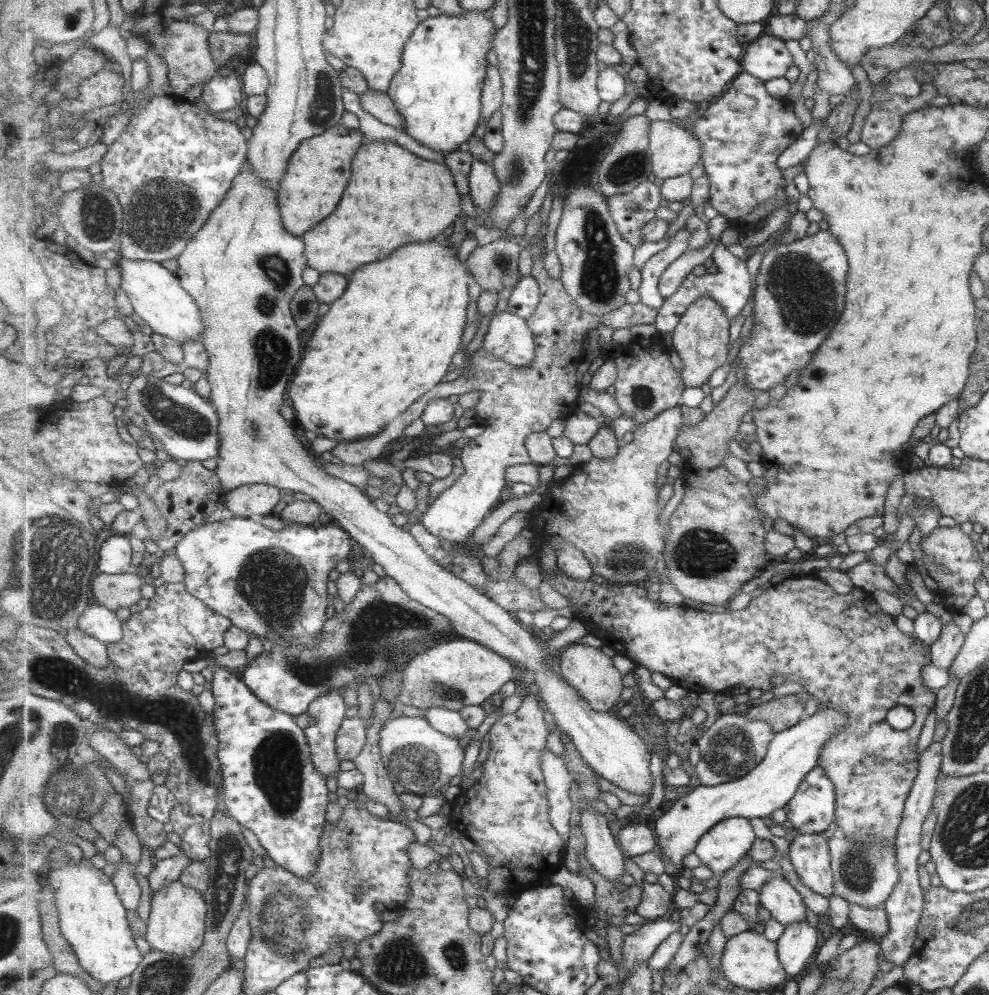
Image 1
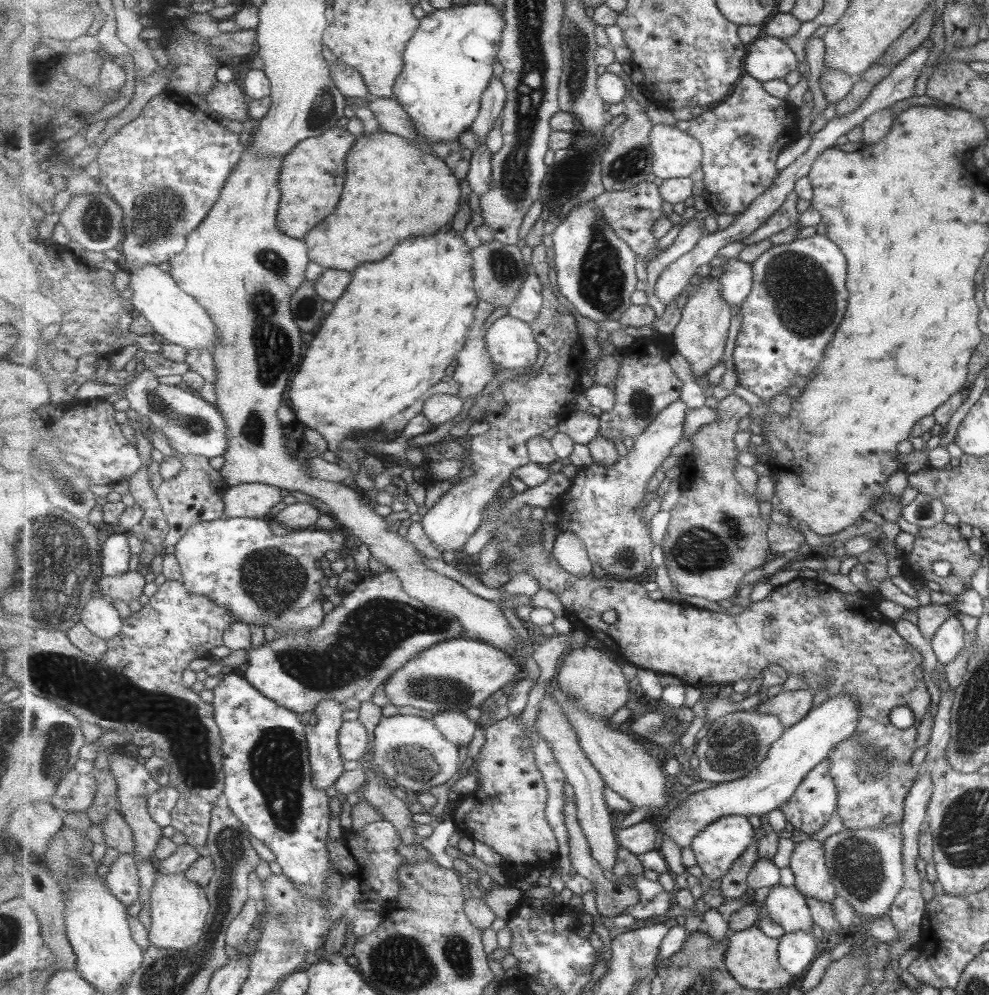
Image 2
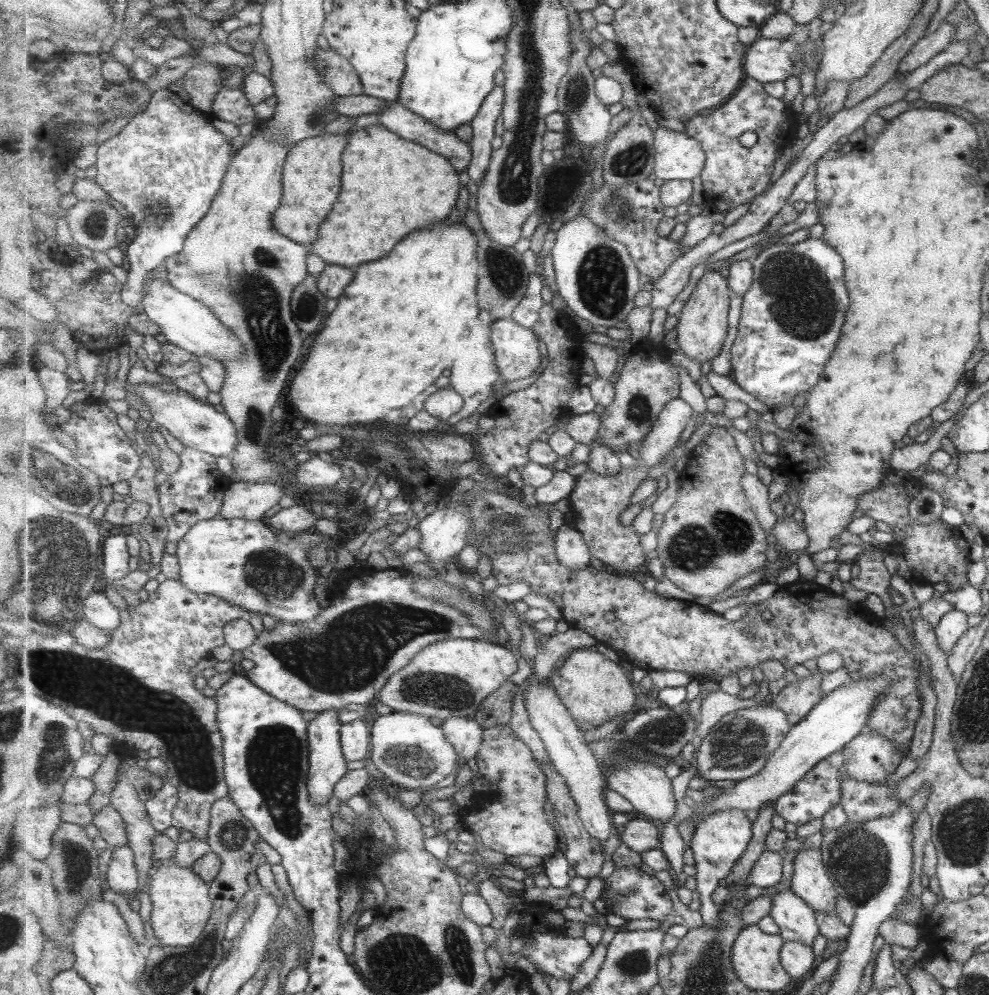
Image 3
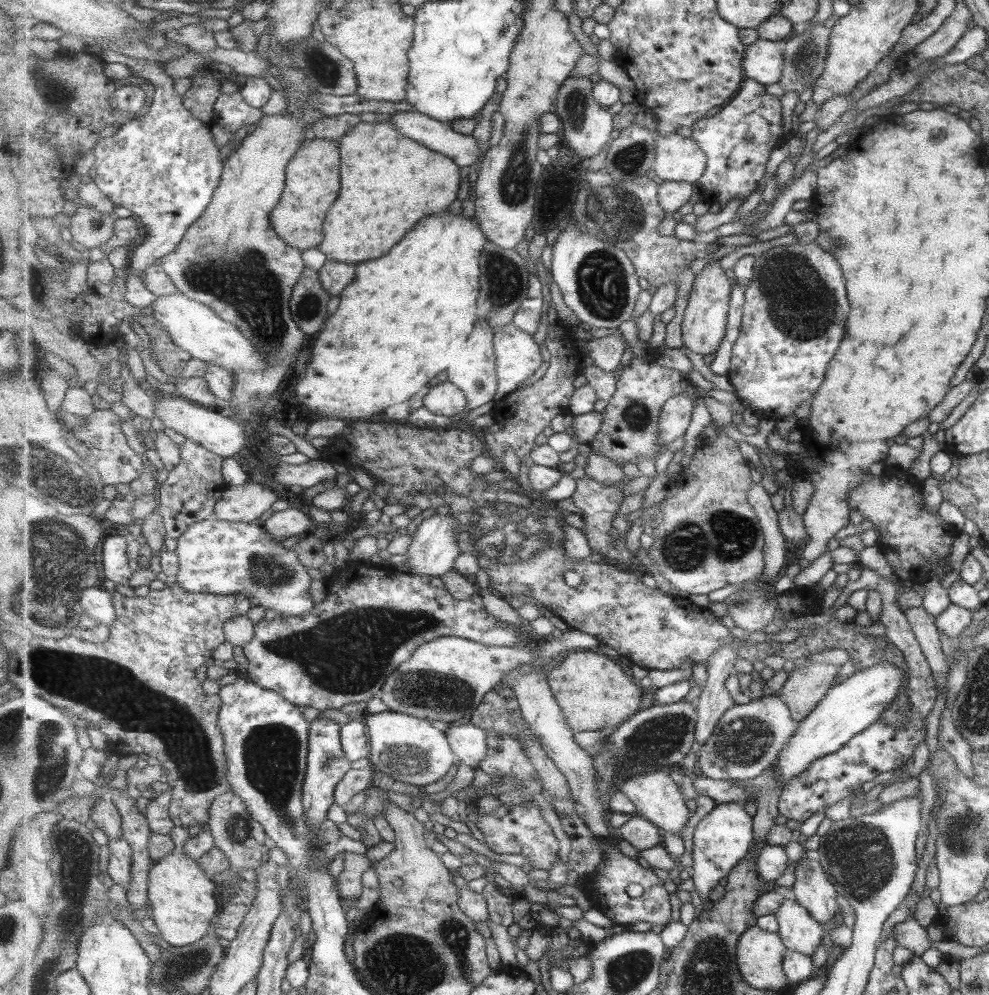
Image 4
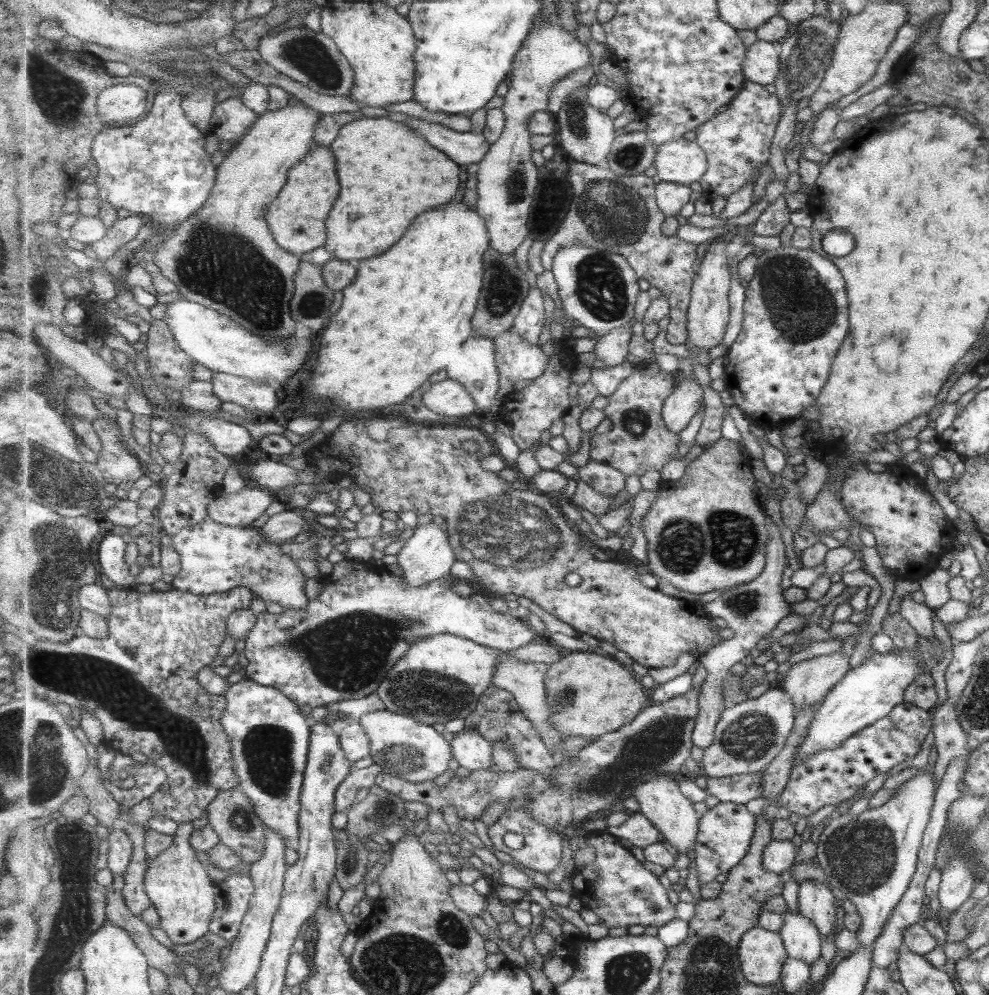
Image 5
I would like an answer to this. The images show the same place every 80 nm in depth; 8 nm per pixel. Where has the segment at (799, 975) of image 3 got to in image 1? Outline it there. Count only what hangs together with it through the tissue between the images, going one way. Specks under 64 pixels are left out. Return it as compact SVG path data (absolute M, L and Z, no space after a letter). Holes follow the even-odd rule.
M807 921L790 924L777 941L780 961L790 976L801 974L817 954L819 932Z

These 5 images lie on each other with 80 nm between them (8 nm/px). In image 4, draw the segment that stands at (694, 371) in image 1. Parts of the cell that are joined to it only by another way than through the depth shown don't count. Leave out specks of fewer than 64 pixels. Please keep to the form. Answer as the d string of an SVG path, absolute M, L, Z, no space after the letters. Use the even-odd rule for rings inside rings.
M714 260L705 265L704 269L696 276L696 282L691 294L691 301L687 307L685 321L683 321L683 341L685 347L699 354L717 352L729 324L729 299L733 284L727 272L721 268L721 262Z

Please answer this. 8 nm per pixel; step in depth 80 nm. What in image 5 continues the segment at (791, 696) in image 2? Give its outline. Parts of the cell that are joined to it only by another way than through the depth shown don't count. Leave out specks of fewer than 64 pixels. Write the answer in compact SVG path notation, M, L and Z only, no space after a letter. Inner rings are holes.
M837 653L799 661L790 667L780 683L793 699L797 710L823 702L830 688L849 670L848 658Z

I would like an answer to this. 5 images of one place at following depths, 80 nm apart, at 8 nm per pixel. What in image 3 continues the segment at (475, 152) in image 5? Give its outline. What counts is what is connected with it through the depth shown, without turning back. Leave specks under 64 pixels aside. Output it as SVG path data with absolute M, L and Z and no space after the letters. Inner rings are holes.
M390 101L390 104L384 106L383 110L377 112L379 118L375 122L379 125L385 125L389 130L396 132L399 136L405 137L407 140L425 145L425 148L432 149L441 156L446 156L452 161L453 166L459 171L467 170L474 157L471 143L459 138L455 132L448 133L435 123L428 121L426 118L420 117L412 110L405 108L398 101Z

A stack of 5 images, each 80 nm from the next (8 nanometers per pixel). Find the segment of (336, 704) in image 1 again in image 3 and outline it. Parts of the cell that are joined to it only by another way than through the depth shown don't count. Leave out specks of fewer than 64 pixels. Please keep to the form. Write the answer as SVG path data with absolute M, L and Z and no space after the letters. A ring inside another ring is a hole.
M335 708L320 712L308 723L310 744L310 772L309 792L312 795L313 805L325 805L334 796L336 785L347 775L347 760L342 749L342 726L339 721L339 712Z

